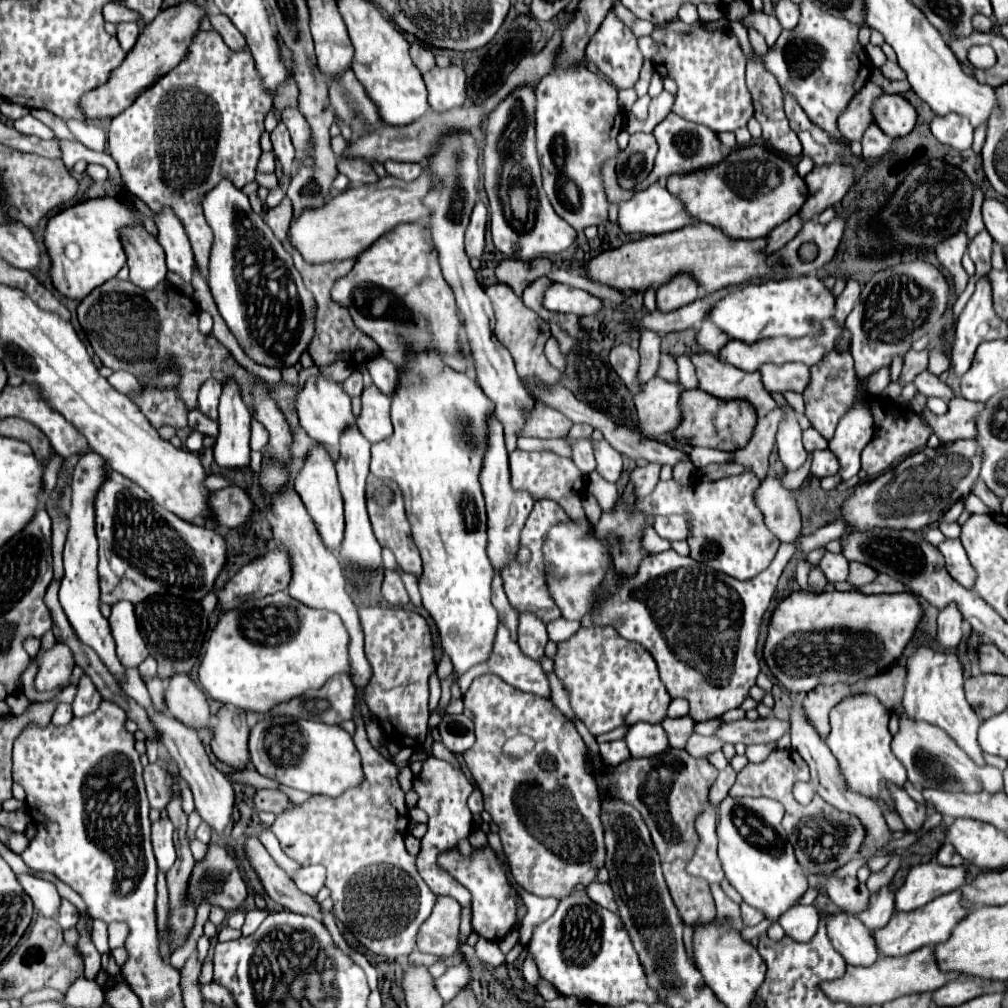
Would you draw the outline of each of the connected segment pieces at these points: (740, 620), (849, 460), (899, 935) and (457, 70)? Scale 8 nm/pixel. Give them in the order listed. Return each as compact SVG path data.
M782 543L770 567L750 581L738 581L706 565L700 569L700 563L696 563L692 557L682 557L672 549L656 555L646 555L638 565L636 575L630 577L620 575L610 563L604 581L596 589L596 601L590 609L590 619L594 625L614 627L624 639L640 643L658 663L660 679L666 685L670 697L688 699L690 715L694 721L706 721L722 715L728 709L740 707L740 703L748 697L748 689L756 683L756 675L760 671L760 659L756 653L760 627L774 597L778 577L792 555L794 547Z
M858 401L838 423L836 435L830 441L830 451L838 457L840 461L840 471L838 475L842 481L852 479L860 471L860 453L872 439L874 431L874 421L866 405Z
M952 891L946 893L934 901L930 901L928 905L914 909L910 913L896 913L890 923L886 927L882 927L880 931L874 933L874 939L878 943L878 949L882 955L906 955L912 953L916 949L920 949L922 945L938 945L950 939L954 927L968 915L970 911L962 905L962 893L960 891Z
M436 67L424 75L424 83L428 87L428 103L434 111L448 111L452 107L460 107L466 99L466 75L462 67Z

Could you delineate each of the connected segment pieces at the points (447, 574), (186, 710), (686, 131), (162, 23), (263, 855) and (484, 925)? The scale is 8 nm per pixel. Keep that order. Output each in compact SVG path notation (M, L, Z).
M434 351L428 353L420 353L408 367L408 385L406 387L398 387L398 391L392 397L392 425L394 425L394 433L390 439L382 441L382 443L374 443L372 445L372 463L370 463L370 471L380 477L380 479L392 479L400 485L402 493L404 493L404 503L406 503L406 515L410 519L412 525L412 537L420 549L422 555L422 563L424 563L424 571L420 577L420 593L422 593L422 603L424 609L432 615L440 639L442 639L442 647L444 651L450 655L454 671L458 675L466 673L470 667L484 663L490 657L492 651L492 643L494 643L494 635L498 629L498 609L492 605L492 579L494 579L494 567L486 555L486 543L488 543L488 535L486 535L486 507L484 507L484 497L480 491L480 483L478 483L478 473L482 467L482 457L484 457L484 435L486 435L486 415L488 411L494 409L494 403L484 395L484 391L480 389L480 385L468 377L466 373L456 373L452 369L448 369L442 363L440 355L434 355Z
M186 673L172 675L164 691L164 703L172 717L194 729L204 729L210 723L210 709L206 695L192 683Z
M670 113L662 123L656 125L654 137L656 137L656 143L658 143L656 163L654 163L654 169L648 175L646 183L640 185L638 189L644 189L644 187L652 185L654 181L668 177L668 175L674 175L674 173L688 173L688 171L712 167L712 165L720 163L722 157L724 157L722 151L720 151L720 141L718 141L714 131L710 131L708 127L702 127L698 123L690 123L682 117L678 117L676 113Z
M190 1L160 11L160 15L146 27L146 31L140 33L134 49L126 55L124 63L118 69L114 69L110 79L102 87L82 97L82 111L86 119L116 117L126 107L130 107L142 91L152 87L162 75L170 73L174 65L182 63L182 59L186 59L190 43L194 41L194 35L200 31L200 23L204 21L204 17L206 17L204 7Z
M248 837L244 841L244 851L246 851L250 867L258 873L258 879L260 879L264 891L268 893L268 897L274 903L290 909L292 913L310 915L310 917L322 921L320 903L314 897L298 891L298 887L292 883L292 879L286 875L286 871L282 871L278 867L278 863L274 863L274 859L266 851L266 847L262 847L262 843L256 837Z
M486 845L484 849L474 849L472 857L462 857L460 851L442 853L438 859L442 867L446 867L470 893L472 893L472 929L480 937L488 941L500 941L512 929L516 921L516 891L508 883L504 867L500 865L498 857Z

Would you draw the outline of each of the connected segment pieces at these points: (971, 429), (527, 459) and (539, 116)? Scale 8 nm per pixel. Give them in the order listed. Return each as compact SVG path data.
M954 397L948 403L946 415L934 415L930 411L924 411L924 417L930 423L934 435L938 435L942 443L950 443L958 439L976 439L978 433L976 425L982 407L984 403L974 403L964 397Z
M512 451L510 453L510 473L512 473L512 485L514 489L524 489L532 493L536 499L552 499L556 501L574 521L586 523L586 515L582 509L582 493L586 485L586 477L578 467L572 463L570 457L560 457L554 455L554 451L536 451L536 453L526 453L526 451Z
M568 65L556 67L536 85L536 149L538 159L544 169L542 185L546 197L550 199L554 211L570 223L578 233L582 233L590 225L600 225L608 219L608 203L600 181L600 165L612 155L618 155L620 149L616 145L616 135L624 129L624 115L618 107L616 89L598 73L590 71L584 65Z

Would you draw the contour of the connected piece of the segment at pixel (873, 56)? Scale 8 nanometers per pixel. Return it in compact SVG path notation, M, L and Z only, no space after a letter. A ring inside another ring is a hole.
M869 43L864 49L875 67L881 67L886 62L887 57L880 46Z

